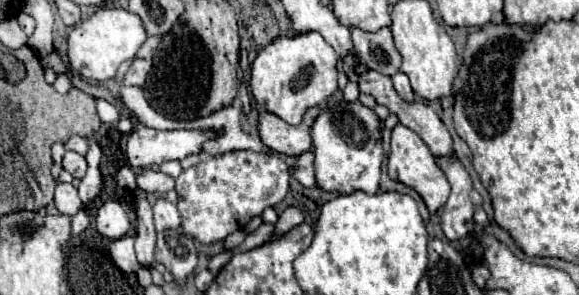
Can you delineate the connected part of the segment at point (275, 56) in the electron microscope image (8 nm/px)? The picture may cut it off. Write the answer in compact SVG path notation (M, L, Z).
M303 31L295 37L287 37L287 35L277 37L257 53L257 57L251 65L251 91L253 91L253 97L261 111L275 113L289 125L297 125L309 107L325 105L325 101L337 91L337 53L315 31Z

